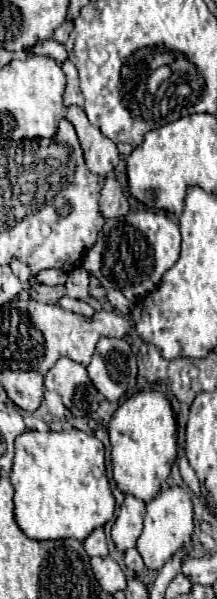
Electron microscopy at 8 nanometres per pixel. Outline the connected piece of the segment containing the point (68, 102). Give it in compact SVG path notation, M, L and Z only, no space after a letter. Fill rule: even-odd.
M65 60L63 62L63 72L67 76L67 88L65 88L65 94L63 94L63 100L65 100L65 106L83 106L83 94L79 90L79 78L77 78L77 68Z

